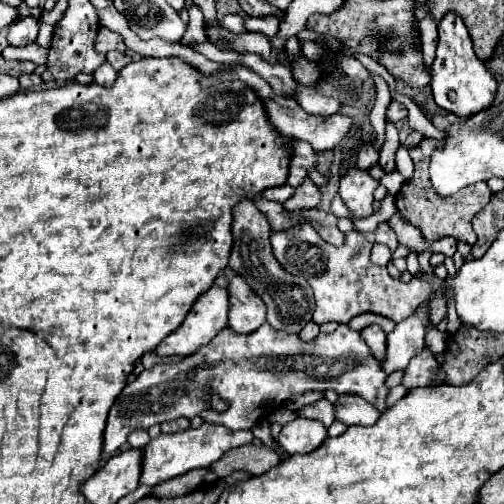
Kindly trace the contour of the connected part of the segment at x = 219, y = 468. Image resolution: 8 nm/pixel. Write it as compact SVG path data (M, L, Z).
M245 444L245 446L229 450L221 460L217 460L207 470L217 474L217 478L225 478L227 474L233 474L235 470L245 470L245 472L257 476L277 464L279 464L279 456L275 450L257 448L255 444Z

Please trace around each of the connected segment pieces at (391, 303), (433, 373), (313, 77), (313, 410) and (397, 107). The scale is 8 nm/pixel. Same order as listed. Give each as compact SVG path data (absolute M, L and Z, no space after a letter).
M301 222L293 226L293 230L279 230L271 234L271 248L281 262L281 266L295 276L303 276L315 294L315 312L313 320L317 324L325 322L343 322L347 324L353 316L363 312L375 312L391 318L393 322L401 322L409 318L415 308L419 308L431 296L431 284L413 276L409 282L401 282L389 276L387 266L375 266L369 260L371 242L357 230L349 232L345 238L345 246L335 248L329 246L321 236L313 230L309 222Z
M423 348L423 352L419 352L405 368L401 384L407 390L417 386L431 386L439 374L441 374L441 366L435 360L435 354L429 348Z
M289 38L287 44L285 44L285 50L293 62L293 76L299 84L305 84L305 86L313 86L317 84L321 72L319 72L319 66L311 60L307 60L299 48L299 40L297 38Z
M319 400L319 402L313 402L313 404L309 404L309 406L305 406L305 408L301 408L297 414L301 416L301 418L311 418L311 420L319 420L319 422L323 422L323 426L325 428L329 428L333 422L335 422L335 414L333 414L333 404L329 402L329 400Z
M391 102L387 112L385 112L385 120L395 124L397 120L403 120L403 118L407 118L407 108L403 104L399 104L399 102Z

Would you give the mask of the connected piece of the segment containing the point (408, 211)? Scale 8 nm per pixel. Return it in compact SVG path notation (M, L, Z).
M423 138L423 142L421 142L419 146L409 148L409 154L411 154L413 164L415 164L415 174L413 174L411 180L407 180L407 182L401 186L399 194L395 196L395 198L397 198L397 210L399 210L399 214L401 214L407 222L411 222L413 226L417 226L429 242L439 240L439 238L443 238L443 236L453 236L453 238L457 238L457 240L465 240L465 242L469 242L469 244L475 244L477 236L475 236L475 232L473 232L473 228L471 228L471 218L489 202L491 190L489 190L487 182L477 182L477 184L467 186L465 190L461 190L461 192L457 192L457 194L449 196L449 198L441 198L441 196L433 190L433 186L431 186L431 182L429 182L429 172L427 172L429 154L431 154L437 146L441 146L439 140L435 140L435 138Z

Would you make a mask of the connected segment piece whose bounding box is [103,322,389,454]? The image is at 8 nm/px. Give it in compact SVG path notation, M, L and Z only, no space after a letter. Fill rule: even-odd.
M267 322L259 326L253 334L237 334L229 326L219 330L219 334L205 346L201 346L195 354L185 356L181 362L175 364L157 364L149 370L143 370L131 384L127 384L121 394L117 396L115 404L111 406L107 428L105 428L105 444L103 450L113 454L121 444L125 444L129 432L133 430L147 430L153 424L163 424L177 418L195 418L201 416L205 422L223 424L229 430L247 430L261 418L271 416L281 404L293 400L307 390L335 390L337 394L357 394L371 402L377 410L385 410L385 396L387 388L383 386L385 372L379 368L377 360L373 358L369 346L361 340L359 332L351 330L349 326L339 326L331 334L319 334L317 338L303 342L297 334L285 334L281 330L273 330ZM211 396L219 396L225 404L225 412L217 412L211 408Z

